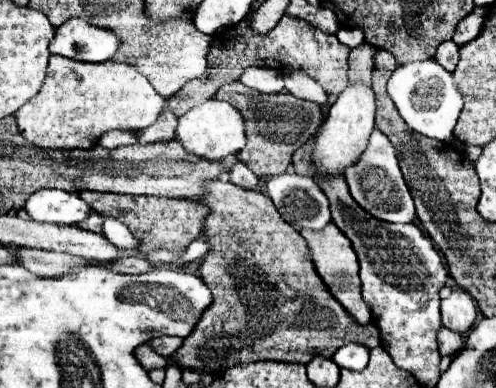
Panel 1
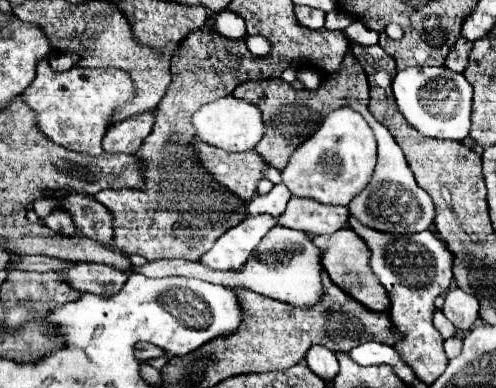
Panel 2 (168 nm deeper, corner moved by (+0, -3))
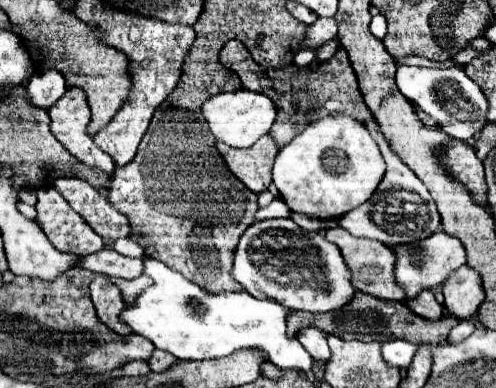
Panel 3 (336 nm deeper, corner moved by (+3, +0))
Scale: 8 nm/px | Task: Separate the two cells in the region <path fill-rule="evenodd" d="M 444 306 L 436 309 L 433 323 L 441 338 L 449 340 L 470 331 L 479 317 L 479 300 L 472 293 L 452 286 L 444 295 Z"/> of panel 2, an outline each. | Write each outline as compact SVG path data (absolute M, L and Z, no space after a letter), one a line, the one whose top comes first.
M452 286L444 295L441 310L448 321L457 328L458 333L470 331L479 317L479 300L472 293Z
M436 309L436 312L434 312L433 323L441 338L445 341L459 334L457 328L448 321L448 318L444 316L444 313L440 309Z

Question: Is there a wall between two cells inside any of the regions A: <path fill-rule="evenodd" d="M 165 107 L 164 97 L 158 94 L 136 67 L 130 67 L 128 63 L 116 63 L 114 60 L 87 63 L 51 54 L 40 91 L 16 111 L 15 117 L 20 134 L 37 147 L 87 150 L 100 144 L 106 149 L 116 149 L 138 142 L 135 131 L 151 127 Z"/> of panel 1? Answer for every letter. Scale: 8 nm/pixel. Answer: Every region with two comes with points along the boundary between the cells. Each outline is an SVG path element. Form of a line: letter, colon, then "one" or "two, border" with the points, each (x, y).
A: two, border (134, 131), (123, 128), (107, 130), (99, 137), (99, 143)

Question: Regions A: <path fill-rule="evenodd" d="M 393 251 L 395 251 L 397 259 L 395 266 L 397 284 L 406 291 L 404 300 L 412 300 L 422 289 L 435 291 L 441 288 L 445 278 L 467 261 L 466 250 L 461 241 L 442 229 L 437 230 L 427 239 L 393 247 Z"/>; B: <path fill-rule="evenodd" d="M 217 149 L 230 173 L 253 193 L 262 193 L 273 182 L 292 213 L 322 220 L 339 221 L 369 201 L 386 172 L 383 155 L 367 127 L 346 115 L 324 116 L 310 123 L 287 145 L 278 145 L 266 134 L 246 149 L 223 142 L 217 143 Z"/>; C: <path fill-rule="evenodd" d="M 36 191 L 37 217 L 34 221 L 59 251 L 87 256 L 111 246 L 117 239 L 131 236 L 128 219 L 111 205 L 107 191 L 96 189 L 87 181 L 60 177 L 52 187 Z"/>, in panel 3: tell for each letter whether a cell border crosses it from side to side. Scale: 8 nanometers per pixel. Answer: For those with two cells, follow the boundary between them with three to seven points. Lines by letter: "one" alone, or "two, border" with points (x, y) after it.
A: one
B: two, border (281, 146), (271, 166), (272, 181)
C: two, border (52, 187), (102, 238), (107, 246)

